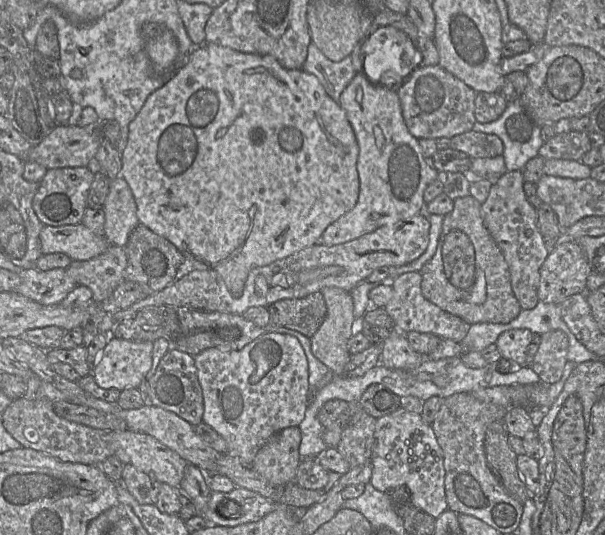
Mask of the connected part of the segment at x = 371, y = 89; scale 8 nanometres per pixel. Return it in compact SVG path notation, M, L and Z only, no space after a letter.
M358 72L342 92L339 104L346 113L359 146L359 195L354 208L323 232L320 242L326 246L346 243L385 224L426 213L424 191L441 177L440 172L424 158L418 139L409 132L397 89L374 84L364 73Z

